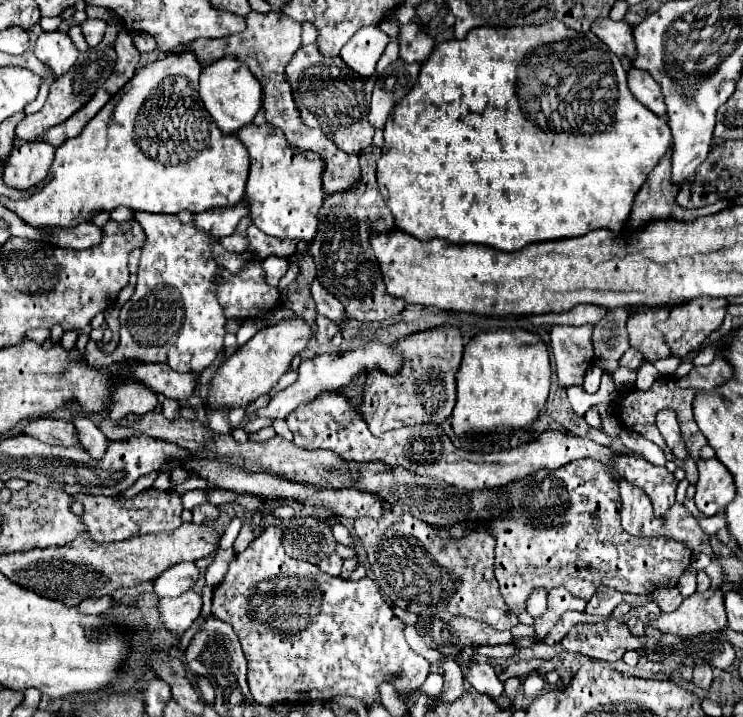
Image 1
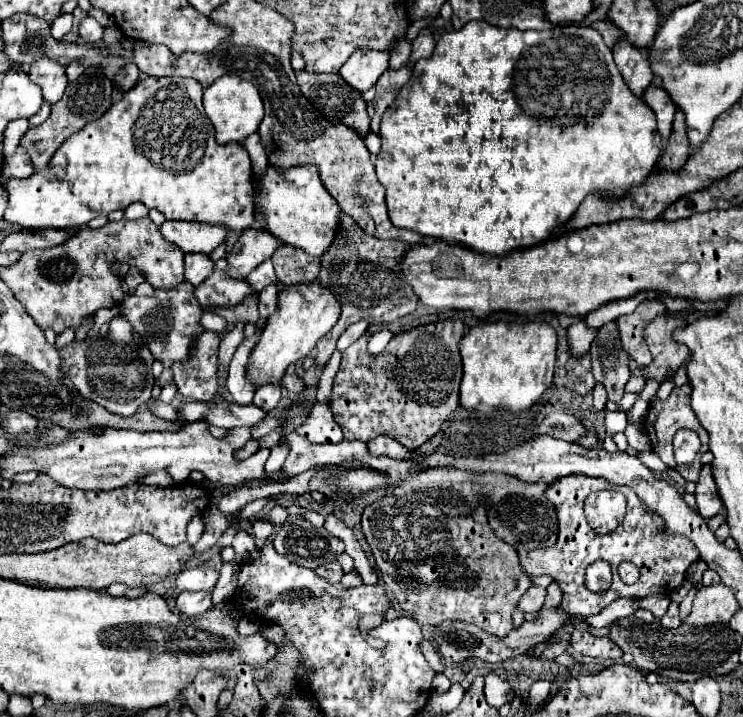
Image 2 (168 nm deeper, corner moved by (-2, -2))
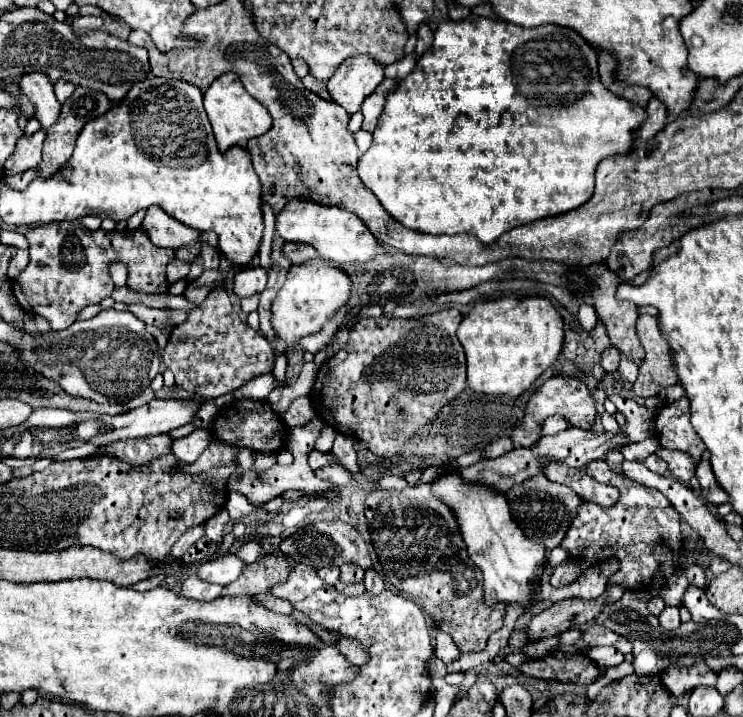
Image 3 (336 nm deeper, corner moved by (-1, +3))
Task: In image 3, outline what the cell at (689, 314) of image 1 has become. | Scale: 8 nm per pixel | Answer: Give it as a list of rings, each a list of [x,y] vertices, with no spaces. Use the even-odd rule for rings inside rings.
[[[640,315],[636,321],[636,335],[646,351],[646,357],[640,365],[640,373],[632,391],[636,397],[646,399],[658,395],[662,389],[678,383],[678,373],[670,355],[666,353],[666,339],[658,329],[656,317]]]

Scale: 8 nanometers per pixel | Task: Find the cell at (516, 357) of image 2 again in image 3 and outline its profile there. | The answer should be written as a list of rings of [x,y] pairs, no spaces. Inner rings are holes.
[[[505,295],[494,301],[476,303],[460,323],[458,339],[466,351],[468,387],[472,391],[518,397],[560,355],[564,343],[564,321],[546,297]]]

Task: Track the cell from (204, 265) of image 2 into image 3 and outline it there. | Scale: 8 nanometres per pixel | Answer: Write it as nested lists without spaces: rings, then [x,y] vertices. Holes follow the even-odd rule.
[[[174,259],[174,261],[170,261],[168,267],[166,267],[166,279],[168,279],[168,283],[172,285],[172,283],[176,283],[178,279],[186,277],[188,271],[190,271],[190,263],[184,263],[184,261],[180,261],[180,259]]]

